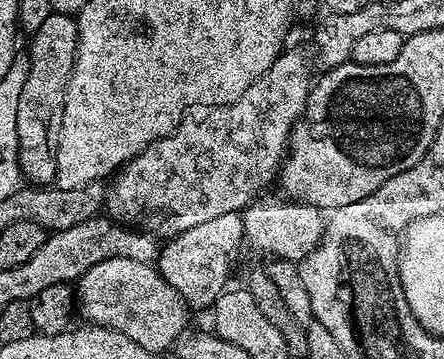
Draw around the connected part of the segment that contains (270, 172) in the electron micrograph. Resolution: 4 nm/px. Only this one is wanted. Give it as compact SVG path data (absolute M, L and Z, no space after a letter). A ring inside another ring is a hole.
M291 50L283 51L282 55L276 58L276 62L272 62L270 69L266 71L261 78L257 79L252 86L248 86L248 89L236 102L218 107L198 107L193 109L190 113L182 117L181 122L174 128L173 132L170 132L162 139L154 140L144 151L138 153L138 155L134 156L133 159L123 165L122 168L113 175L111 182L106 187L105 200L103 202L105 215L115 222L132 224L136 222L134 220L144 215L145 212L165 212L166 215L171 217L171 229L169 231L177 234L186 229L191 229L193 226L198 226L203 222L208 222L209 219L220 218L223 214L239 213L243 208L246 208L251 201L257 199L257 196L267 189L265 187L273 178L275 181L275 178L279 175L282 161L288 152L290 132L294 129L294 123L302 117L302 112L306 109L306 103L310 97L312 87L312 76L310 80L310 60L302 52L290 51Z

